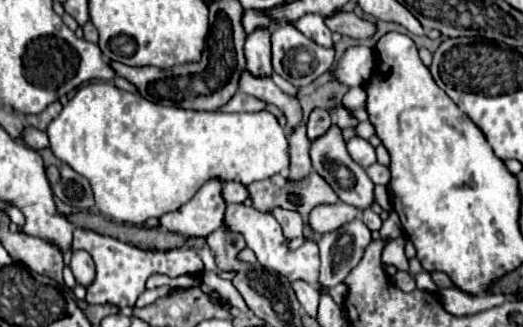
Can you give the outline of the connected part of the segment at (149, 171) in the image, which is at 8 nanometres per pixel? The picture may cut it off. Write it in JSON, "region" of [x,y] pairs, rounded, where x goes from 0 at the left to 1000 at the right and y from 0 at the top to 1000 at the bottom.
{"region":[[[185,251],[163,257],[124,318],[117,349],[94,379],[94,453],[128,495],[147,532],[159,532],[174,557],[182,593],[182,636],[239,685],[273,685],[285,667],[308,667],[319,648],[338,642],[361,618],[373,587],[403,544],[426,557],[449,550],[480,563],[488,550],[518,544],[553,514],[553,428],[533,367],[511,343],[373,343],[335,324],[304,324],[277,306],[266,287],[228,275],[216,257]]]}

